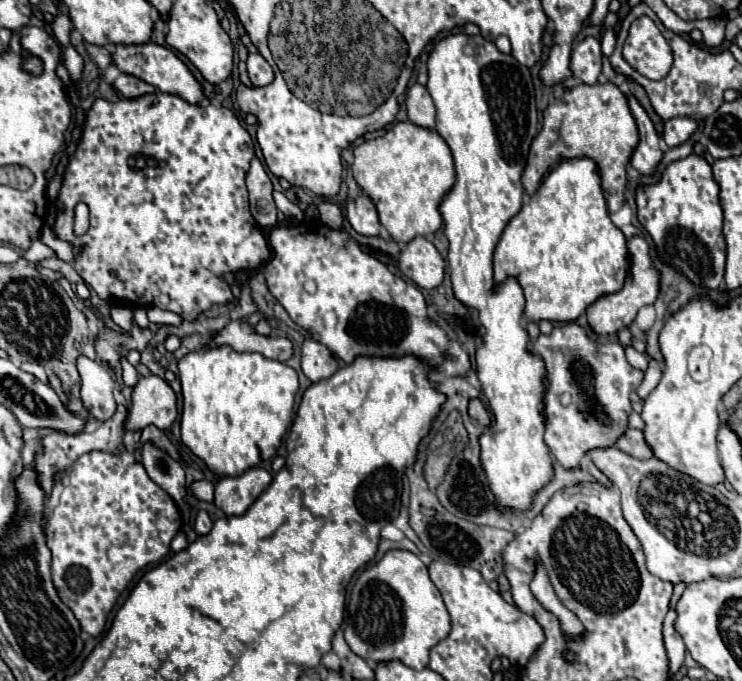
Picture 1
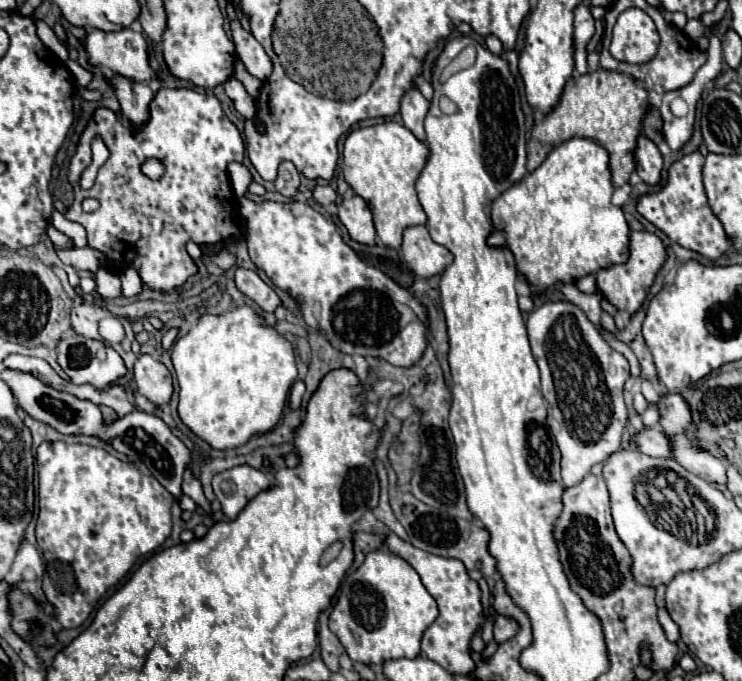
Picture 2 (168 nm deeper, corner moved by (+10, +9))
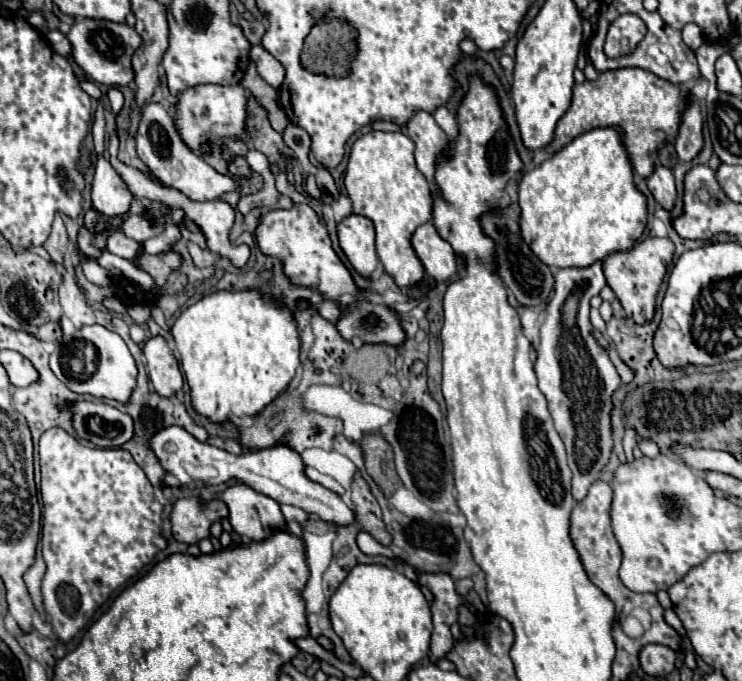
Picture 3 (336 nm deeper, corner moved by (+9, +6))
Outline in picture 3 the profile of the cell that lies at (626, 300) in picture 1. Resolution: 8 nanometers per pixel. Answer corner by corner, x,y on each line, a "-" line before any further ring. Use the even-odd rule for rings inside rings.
647,237
645,241
637,243
633,249
625,253
613,253
605,257
603,271
607,277
607,285
615,291
627,317
631,317
635,323
643,325
653,319
657,291
665,279
667,265
673,261
673,253
675,253
675,245
671,243
669,237
663,237
663,239

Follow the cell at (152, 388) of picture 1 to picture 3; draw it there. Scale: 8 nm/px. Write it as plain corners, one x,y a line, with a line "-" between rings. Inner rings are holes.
159,335
145,341
143,353
147,357
147,373
155,385
155,391
163,397
175,395
183,387
183,373
165,337

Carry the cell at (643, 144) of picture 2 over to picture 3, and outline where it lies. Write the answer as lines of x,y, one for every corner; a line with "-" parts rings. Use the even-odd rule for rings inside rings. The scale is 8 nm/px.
657,165
653,175
647,179
647,185
655,197
655,201
671,211
673,205
675,205
675,199
677,199
677,191
675,191
675,181
673,181
673,173
667,169
667,167
661,167

